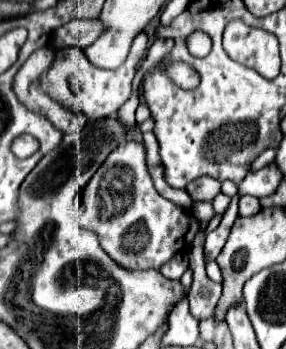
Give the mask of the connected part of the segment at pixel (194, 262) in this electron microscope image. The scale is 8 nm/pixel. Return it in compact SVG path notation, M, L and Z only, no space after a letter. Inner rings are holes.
M204 228L202 232L196 234L196 240L188 252L190 256L190 266L194 270L194 282L188 290L188 302L190 302L190 314L196 320L206 320L214 316L216 304L222 296L222 286L214 284L206 276L206 266L204 266Z

